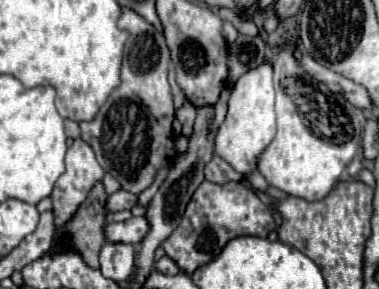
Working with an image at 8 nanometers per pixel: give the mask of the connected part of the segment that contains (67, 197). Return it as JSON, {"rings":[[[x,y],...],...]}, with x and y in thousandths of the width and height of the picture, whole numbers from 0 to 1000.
{"rings":[[[195,484],[174,533],[174,595],[153,616],[137,664],[142,740],[153,740],[153,789],[179,768],[201,720],[227,692],[237,651],[274,609],[274,588],[248,547],[248,519],[222,484]]]}

